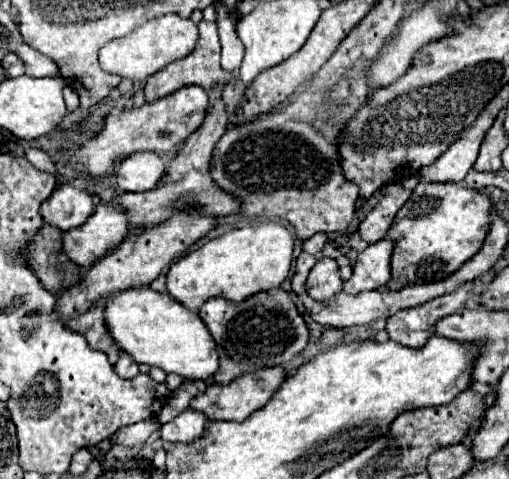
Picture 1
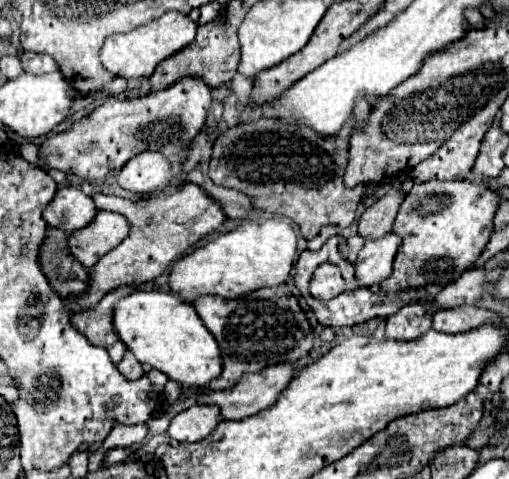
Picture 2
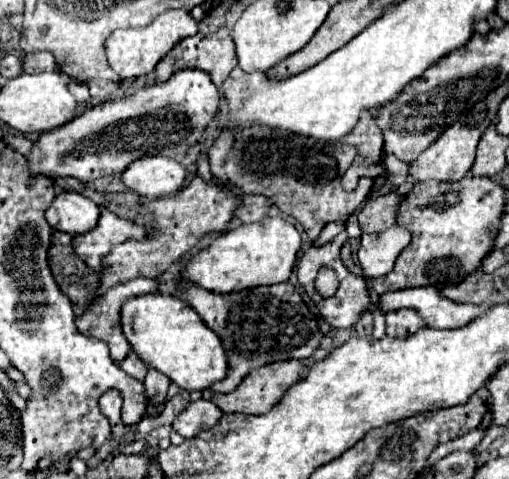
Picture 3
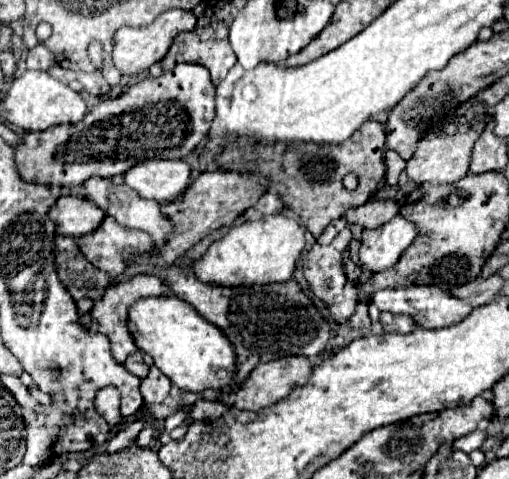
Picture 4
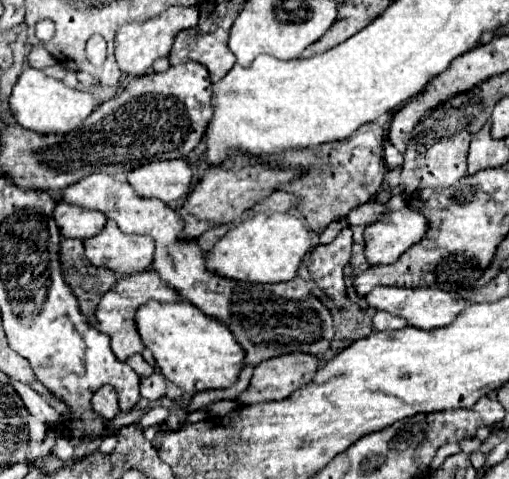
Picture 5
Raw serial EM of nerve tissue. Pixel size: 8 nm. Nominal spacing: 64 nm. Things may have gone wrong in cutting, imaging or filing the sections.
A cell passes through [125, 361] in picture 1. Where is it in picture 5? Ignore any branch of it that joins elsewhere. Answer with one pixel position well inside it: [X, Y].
[137, 363]

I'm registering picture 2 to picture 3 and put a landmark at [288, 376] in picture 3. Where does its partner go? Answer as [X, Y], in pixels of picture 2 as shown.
[288, 376]

